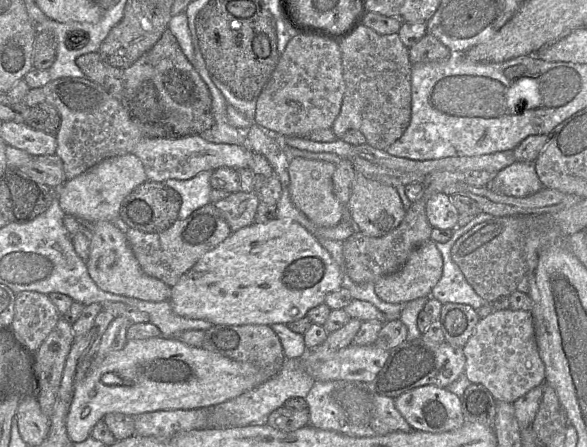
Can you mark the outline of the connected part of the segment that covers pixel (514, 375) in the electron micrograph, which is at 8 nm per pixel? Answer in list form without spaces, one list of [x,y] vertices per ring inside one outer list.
[[[505,309],[480,318],[462,350],[466,358],[464,374],[472,384],[483,385],[496,401],[513,403],[545,382],[532,312]]]

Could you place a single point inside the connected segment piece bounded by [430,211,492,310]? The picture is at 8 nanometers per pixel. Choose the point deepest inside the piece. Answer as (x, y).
(452, 287)

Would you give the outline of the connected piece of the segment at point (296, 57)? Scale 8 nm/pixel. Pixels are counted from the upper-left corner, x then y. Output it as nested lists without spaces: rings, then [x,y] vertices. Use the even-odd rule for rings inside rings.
[[[297,34],[287,43],[271,77],[255,99],[253,122],[268,133],[287,137],[307,137],[316,130],[331,129],[341,110],[345,90],[340,44]]]

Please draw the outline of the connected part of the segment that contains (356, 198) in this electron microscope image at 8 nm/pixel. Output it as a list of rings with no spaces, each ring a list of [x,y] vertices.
[[[355,174],[347,205],[356,229],[368,236],[382,237],[404,219],[405,210],[395,187]]]

